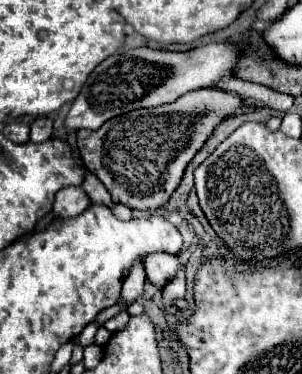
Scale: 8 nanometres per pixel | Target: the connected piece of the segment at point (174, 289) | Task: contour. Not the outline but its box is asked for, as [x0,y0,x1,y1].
[163,266,186,305]

